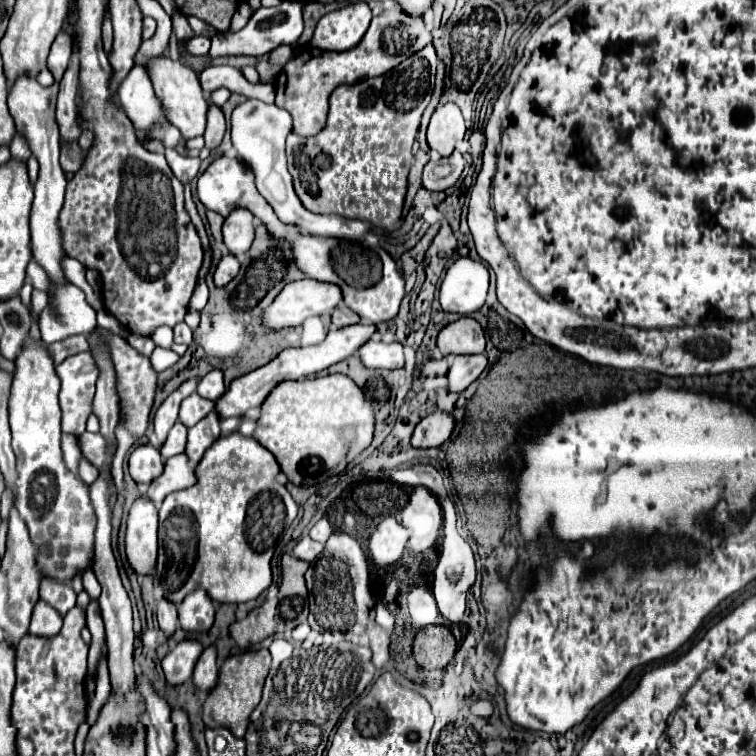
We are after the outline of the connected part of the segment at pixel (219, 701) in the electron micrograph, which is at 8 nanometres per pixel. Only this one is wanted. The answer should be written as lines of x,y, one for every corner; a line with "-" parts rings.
268,649
246,651
240,655
228,657
220,667
216,687
208,693
208,697
204,701
206,727
226,727
228,731
232,731
232,735
244,737
248,721
250,721
250,713
260,703
268,669
270,669
270,651

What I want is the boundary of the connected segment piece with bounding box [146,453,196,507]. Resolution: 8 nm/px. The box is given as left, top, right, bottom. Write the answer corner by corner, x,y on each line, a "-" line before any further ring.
184,453
168,459
164,463
164,473
152,481
150,489
146,491
146,497
160,507
164,497
172,491
180,491
180,489
188,489
196,483
196,475
194,475
194,467
188,463
188,457

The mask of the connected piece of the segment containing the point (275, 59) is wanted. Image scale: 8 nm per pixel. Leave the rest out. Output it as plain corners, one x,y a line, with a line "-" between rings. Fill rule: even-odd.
282,45
278,47
276,51
270,53
270,63
276,63
276,65
286,65
294,55
294,49
290,45

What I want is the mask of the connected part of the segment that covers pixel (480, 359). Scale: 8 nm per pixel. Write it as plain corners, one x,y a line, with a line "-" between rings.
458,355
454,357
454,363
448,369
448,391
450,393
462,393
472,381
480,377
480,373
486,369
488,359
486,355

